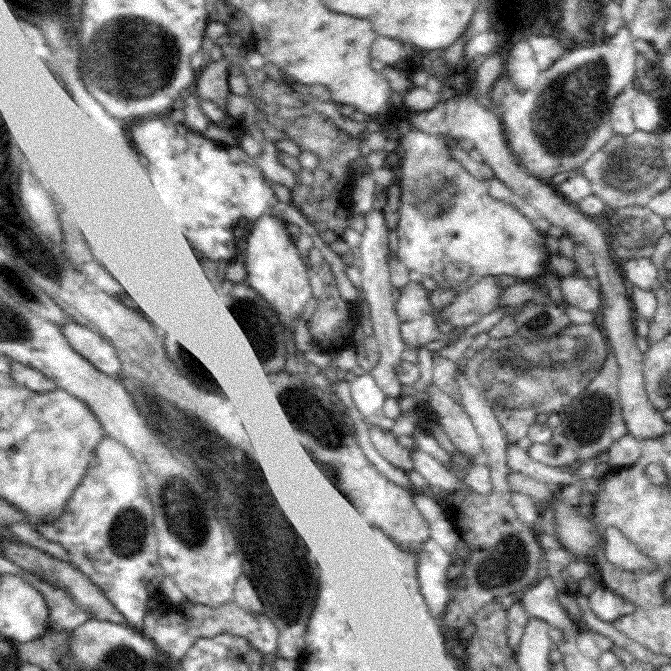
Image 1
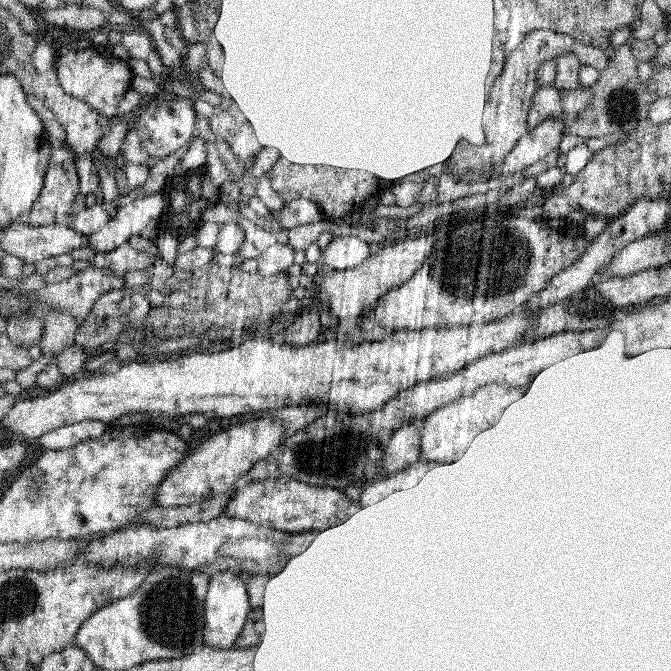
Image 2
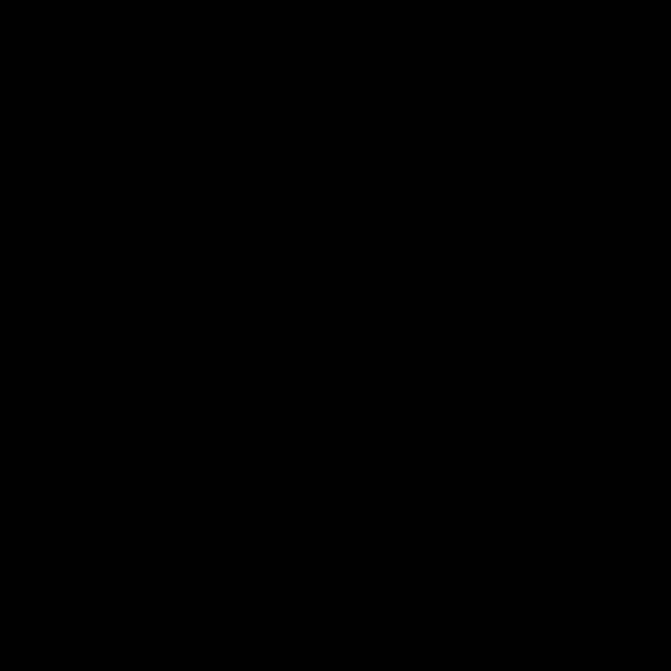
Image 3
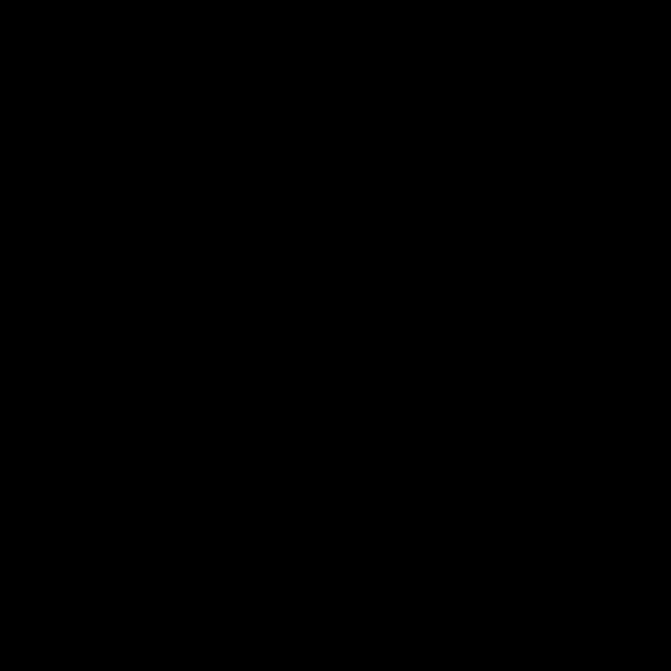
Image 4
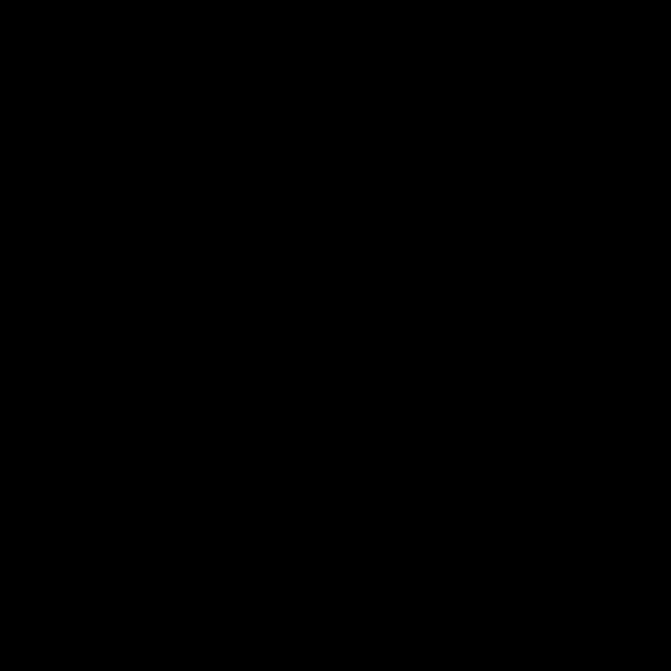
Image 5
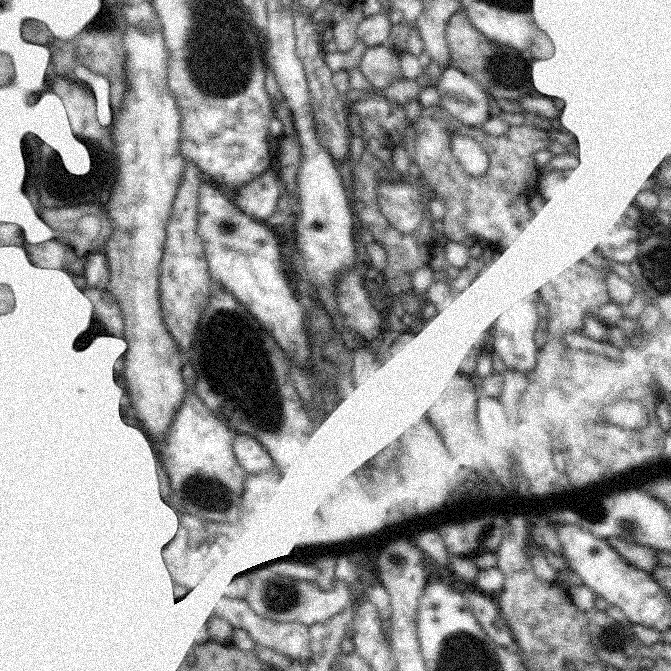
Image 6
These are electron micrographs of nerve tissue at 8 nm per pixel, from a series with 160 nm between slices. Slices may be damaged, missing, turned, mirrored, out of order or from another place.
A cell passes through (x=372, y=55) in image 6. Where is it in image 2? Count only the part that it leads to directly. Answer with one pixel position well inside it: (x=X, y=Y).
(x=60, y=330)

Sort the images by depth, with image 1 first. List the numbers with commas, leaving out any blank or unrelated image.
1, 2, 6

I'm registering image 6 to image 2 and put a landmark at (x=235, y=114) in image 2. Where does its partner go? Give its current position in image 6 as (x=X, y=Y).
(x=623, y=306)

